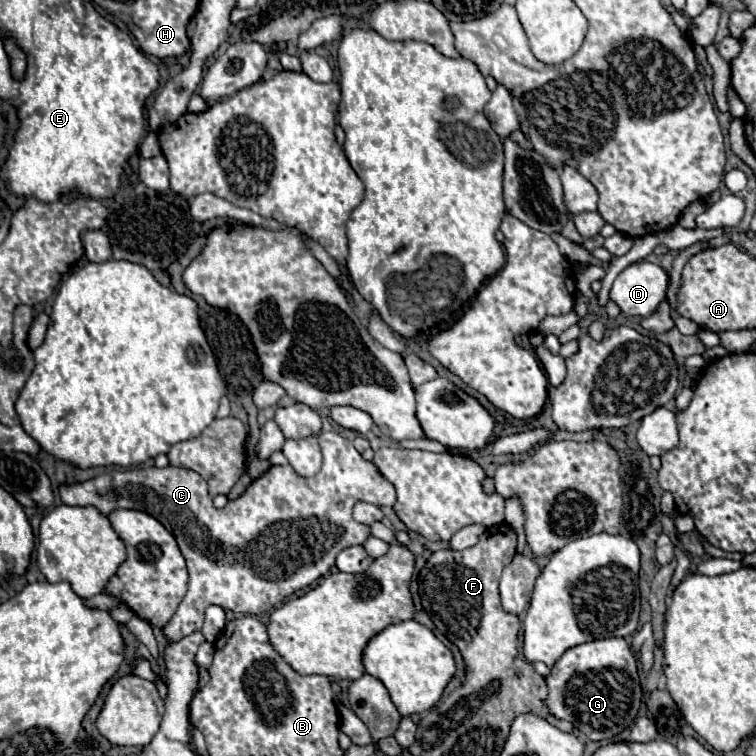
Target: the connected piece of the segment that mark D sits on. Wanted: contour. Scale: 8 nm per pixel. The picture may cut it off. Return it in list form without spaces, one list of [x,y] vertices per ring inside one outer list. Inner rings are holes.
[[[640,260],[618,274],[610,298],[628,316],[650,316],[666,300],[666,290],[666,270],[660,264]]]

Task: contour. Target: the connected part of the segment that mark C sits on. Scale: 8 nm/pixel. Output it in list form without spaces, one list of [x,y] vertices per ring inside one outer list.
[[[322,432],[320,448],[324,454],[324,464],[316,476],[302,478],[294,472],[290,464],[270,466],[260,478],[252,480],[252,484],[240,498],[230,500],[222,510],[214,508],[206,482],[196,472],[178,466],[166,466],[160,470],[156,466],[126,472],[114,470],[82,484],[62,486],[60,498],[64,504],[70,506],[94,506],[102,514],[110,514],[116,508],[142,510],[152,514],[174,534],[182,556],[186,558],[190,582],[188,592],[180,602],[176,614],[160,632],[168,642],[178,642],[180,638],[202,628],[204,610],[212,604],[242,614],[264,614],[296,590],[314,584],[334,566],[336,556],[344,548],[362,544],[370,536],[370,528],[352,518],[352,506],[360,500],[378,506],[392,506],[396,502],[394,486],[378,472],[372,462],[364,460],[356,452],[350,440],[342,438],[336,432]]]

